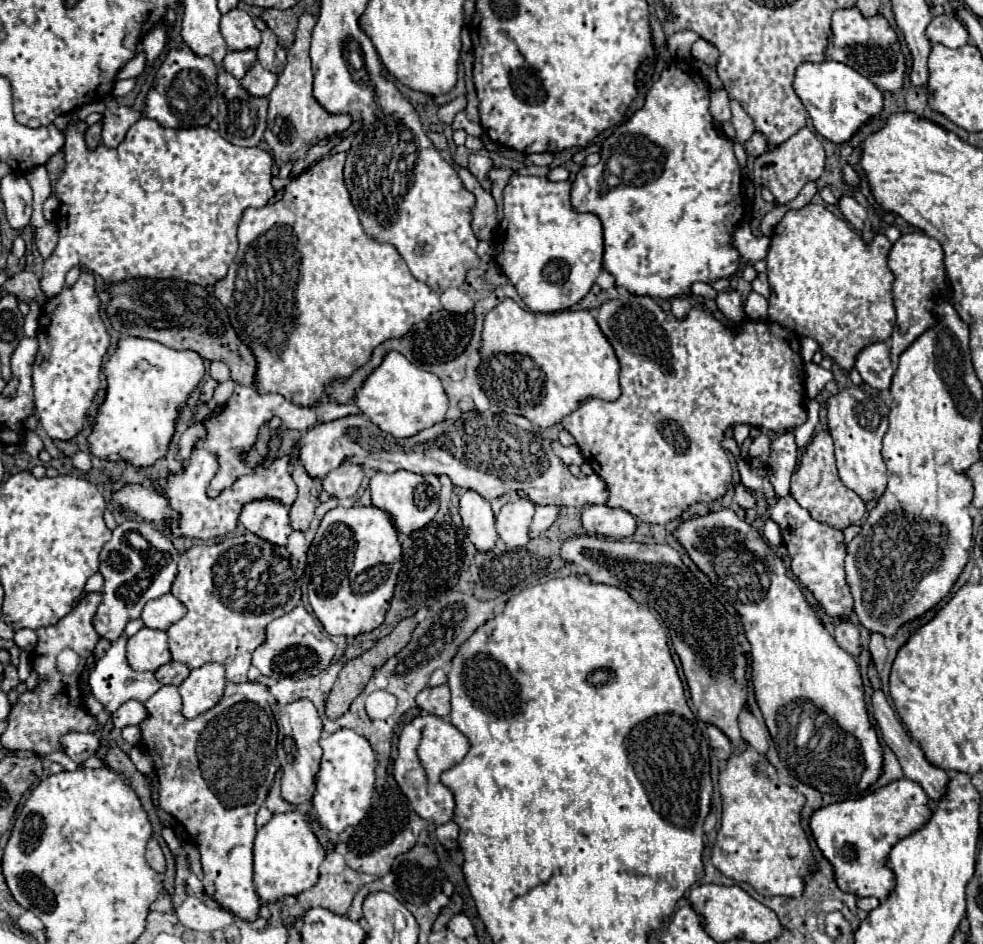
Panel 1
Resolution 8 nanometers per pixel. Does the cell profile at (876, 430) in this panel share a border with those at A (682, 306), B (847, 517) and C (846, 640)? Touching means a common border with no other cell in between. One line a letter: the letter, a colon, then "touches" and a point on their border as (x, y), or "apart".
A: apart
B: touches (838, 472)
C: apart

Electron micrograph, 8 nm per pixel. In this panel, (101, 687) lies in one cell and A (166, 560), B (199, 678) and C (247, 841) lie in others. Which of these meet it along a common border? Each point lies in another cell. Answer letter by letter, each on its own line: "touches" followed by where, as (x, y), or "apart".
A: touches (125, 627)
B: apart
C: touches (152, 694)

